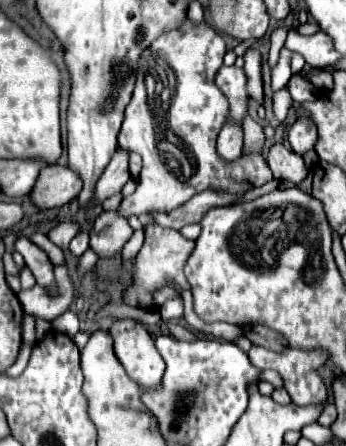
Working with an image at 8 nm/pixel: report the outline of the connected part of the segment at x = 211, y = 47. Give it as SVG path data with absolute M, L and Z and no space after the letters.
M186 16L182 26L166 30L148 48L140 54L134 92L118 134L118 144L138 152L144 164L136 192L122 200L118 214L128 218L130 214L172 212L208 188L246 194L270 182L272 172L262 152L240 154L234 162L222 160L216 152L216 134L228 116L228 100L214 82L226 52L224 38L210 24L194 24Z

